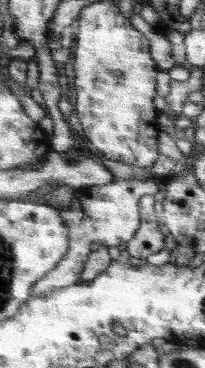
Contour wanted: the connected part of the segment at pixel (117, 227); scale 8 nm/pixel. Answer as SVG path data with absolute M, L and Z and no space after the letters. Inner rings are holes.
M117 178L113 183L104 186L87 187L78 190L70 208L62 211L62 218L70 231L70 248L62 262L35 284L32 299L47 295L56 289L70 287L82 281L87 262L93 251L93 243L105 244L109 247L131 241L141 227L141 199L145 195L155 196L161 187L152 179L138 180Z

